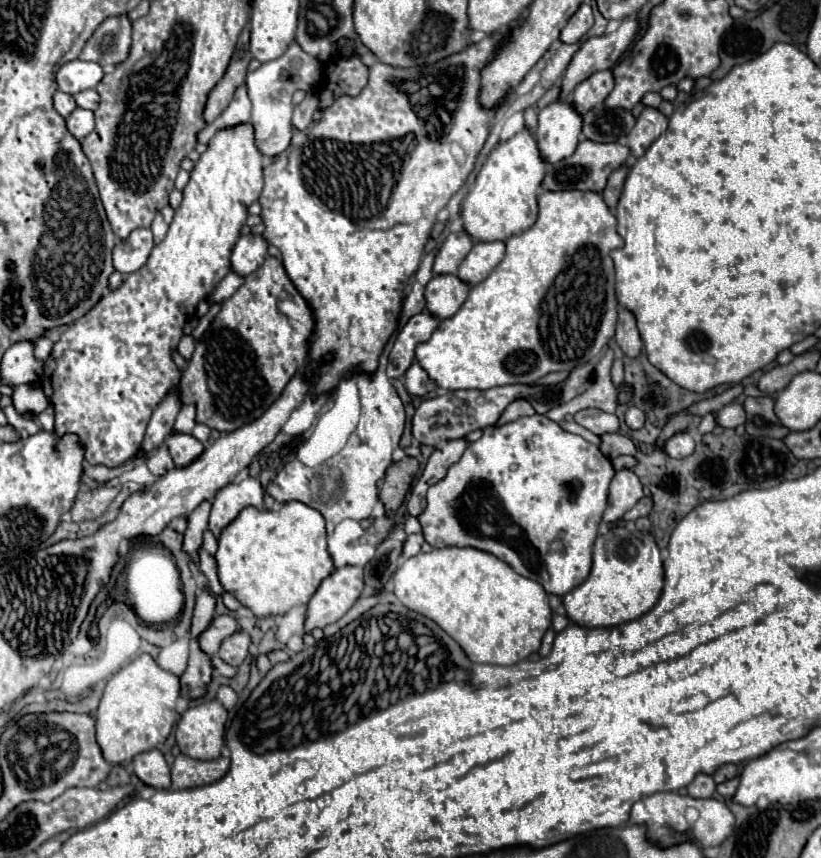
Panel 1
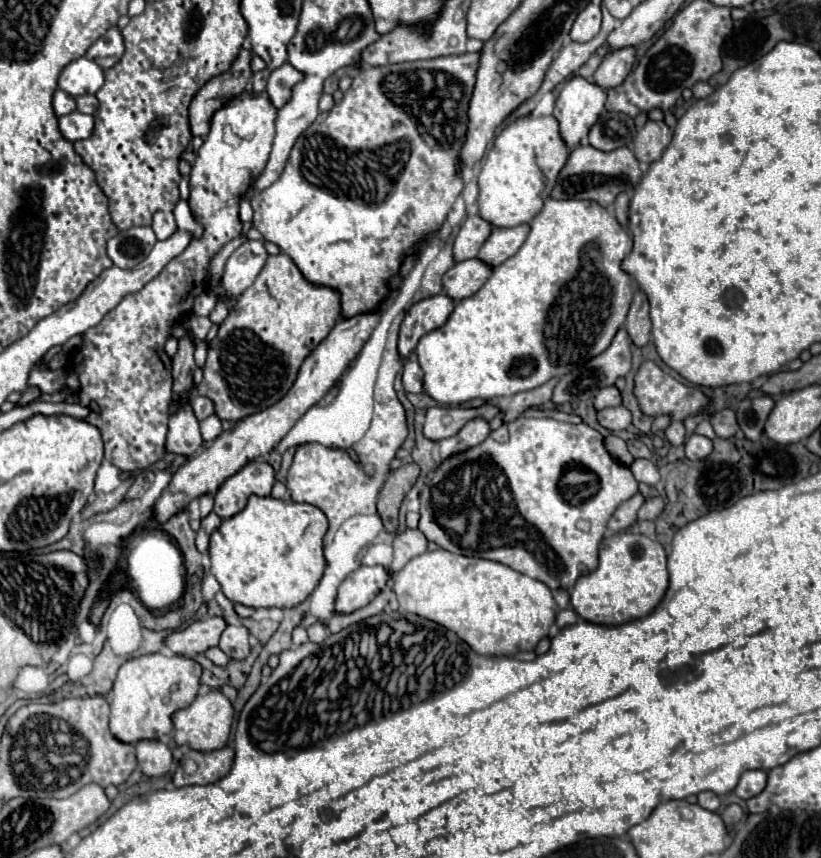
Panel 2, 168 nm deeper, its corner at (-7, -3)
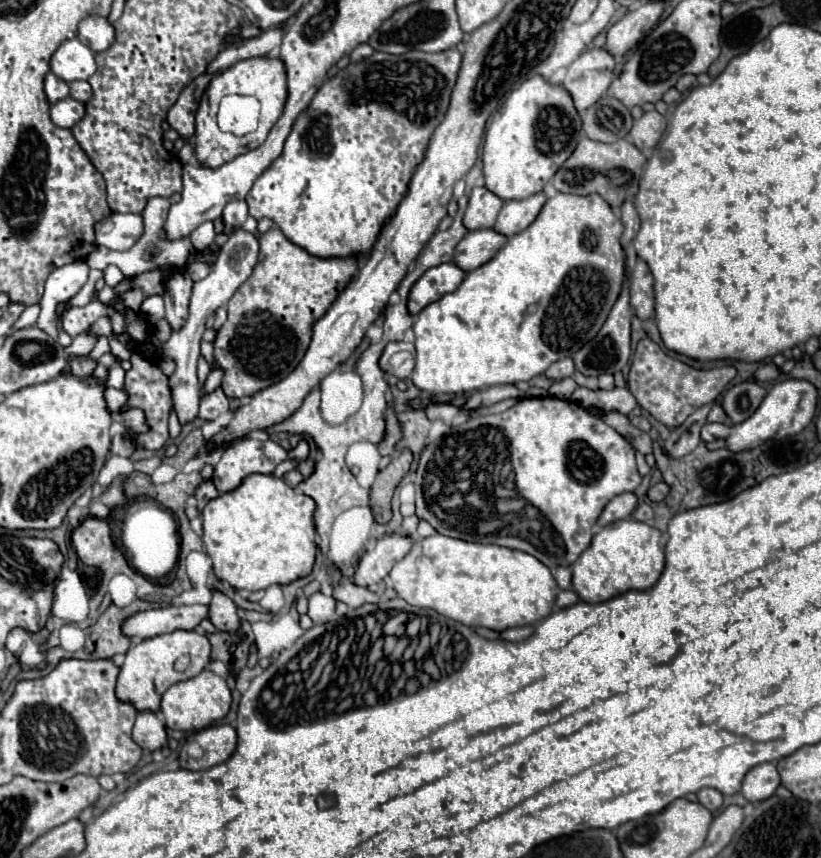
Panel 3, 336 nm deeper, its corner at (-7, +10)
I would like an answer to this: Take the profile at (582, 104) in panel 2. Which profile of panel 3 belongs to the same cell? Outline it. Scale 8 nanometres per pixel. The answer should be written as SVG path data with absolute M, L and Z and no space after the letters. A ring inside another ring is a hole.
M606 49L584 51L566 71L562 87L570 93L578 113L592 107L610 87L616 61Z

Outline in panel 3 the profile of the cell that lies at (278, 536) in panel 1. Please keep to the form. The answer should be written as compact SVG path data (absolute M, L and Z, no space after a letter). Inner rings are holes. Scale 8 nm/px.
M260 473L248 475L238 489L218 495L202 511L202 521L204 521L202 539L206 553L214 563L216 577L228 581L234 589L258 591L270 585L288 585L296 579L310 575L316 557L314 513L316 513L314 499L310 499L304 493L298 493L282 479Z

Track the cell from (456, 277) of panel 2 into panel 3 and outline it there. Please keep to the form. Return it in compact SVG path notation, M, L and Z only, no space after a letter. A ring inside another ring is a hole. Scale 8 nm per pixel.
M494 229L468 231L454 249L454 263L466 273L474 271L488 263L500 251L502 243L506 243L506 237Z

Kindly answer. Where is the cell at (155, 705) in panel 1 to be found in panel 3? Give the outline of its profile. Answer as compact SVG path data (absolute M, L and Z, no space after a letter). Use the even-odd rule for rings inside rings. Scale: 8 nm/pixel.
M174 631L174 633L158 635L152 639L144 639L142 643L130 647L126 653L126 661L118 673L116 697L122 703L134 705L136 711L158 713L164 691L174 683L196 677L208 663L210 663L210 643L204 635L198 635L196 631ZM182 655L190 657L190 665L184 673L178 673L174 671L174 663Z

